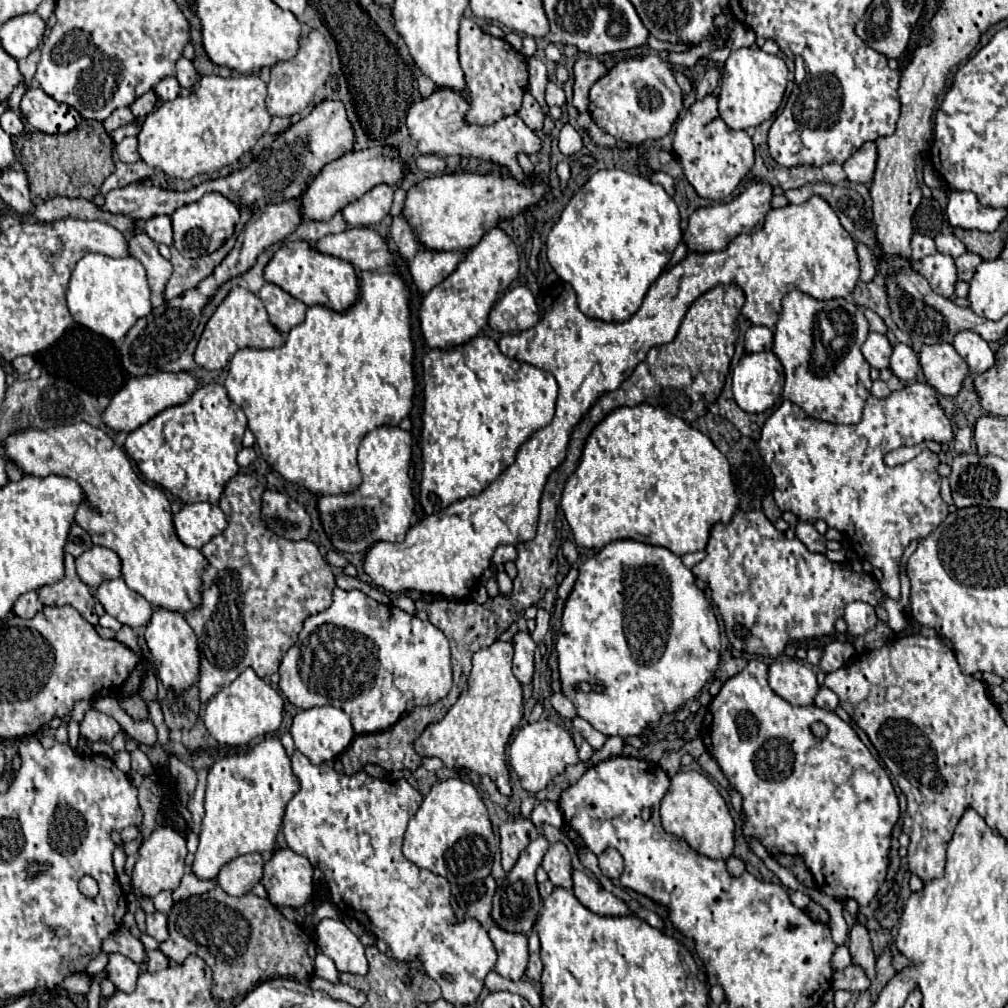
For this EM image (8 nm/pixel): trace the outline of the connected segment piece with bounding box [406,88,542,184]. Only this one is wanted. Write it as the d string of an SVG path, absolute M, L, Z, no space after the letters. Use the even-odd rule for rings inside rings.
M438 88L428 98L414 102L406 114L406 126L410 132L410 140L422 154L444 154L444 156L472 156L488 162L500 162L508 166L510 174L528 184L524 171L516 162L518 152L534 154L540 150L540 138L524 126L518 116L506 116L492 126L472 126L466 124L464 114L468 110L468 102L454 90Z

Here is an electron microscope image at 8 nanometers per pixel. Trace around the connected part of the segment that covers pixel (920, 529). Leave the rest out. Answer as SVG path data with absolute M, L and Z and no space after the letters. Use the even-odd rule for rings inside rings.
M914 382L910 386L904 386L902 390L892 392L888 398L870 396L864 406L862 422L854 426L838 426L810 418L800 406L784 400L778 410L766 420L758 450L774 474L774 500L778 508L794 512L802 522L814 524L816 520L824 520L830 528L846 534L858 558L868 560L874 568L882 570L884 578L880 582L880 588L884 590L884 594L892 600L900 600L898 568L902 552L912 540L922 540L938 528L938 524L948 516L948 504L940 496L940 476L936 472L936 466L940 462L938 454L934 454L932 450L922 450L918 456L898 466L888 466L884 462L884 456L902 446L916 446L928 440L942 444L950 442L952 438L952 422L940 408L934 388Z

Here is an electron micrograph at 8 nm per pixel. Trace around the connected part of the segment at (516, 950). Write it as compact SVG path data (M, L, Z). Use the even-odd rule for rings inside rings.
M492 924L488 934L498 954L494 970L514 982L524 978L528 966L528 936L504 934L504 930L500 930L496 924Z

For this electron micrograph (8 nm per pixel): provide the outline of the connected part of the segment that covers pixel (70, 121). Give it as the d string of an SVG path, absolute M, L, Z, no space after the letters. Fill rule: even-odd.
M30 86L24 92L20 100L20 112L30 126L46 134L64 134L76 128L82 120L74 108L56 102L42 88L36 86Z

